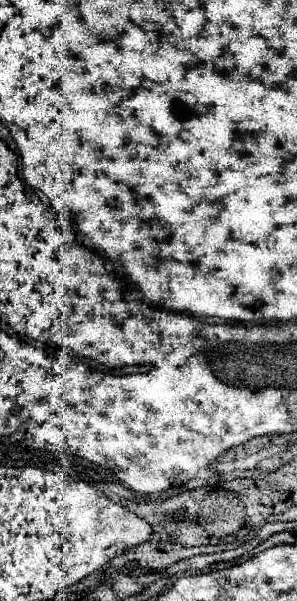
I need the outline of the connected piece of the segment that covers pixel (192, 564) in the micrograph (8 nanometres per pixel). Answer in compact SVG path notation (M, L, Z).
M224 551L224 553L210 553L210 555L196 555L196 557L190 557L190 559L184 559L176 565L172 565L166 575L178 575L178 573L184 573L184 571L198 571L198 569L204 569L206 565L210 563L216 563L216 561L230 561L230 559L236 559L238 557L238 551L236 555L230 555L230 551Z

